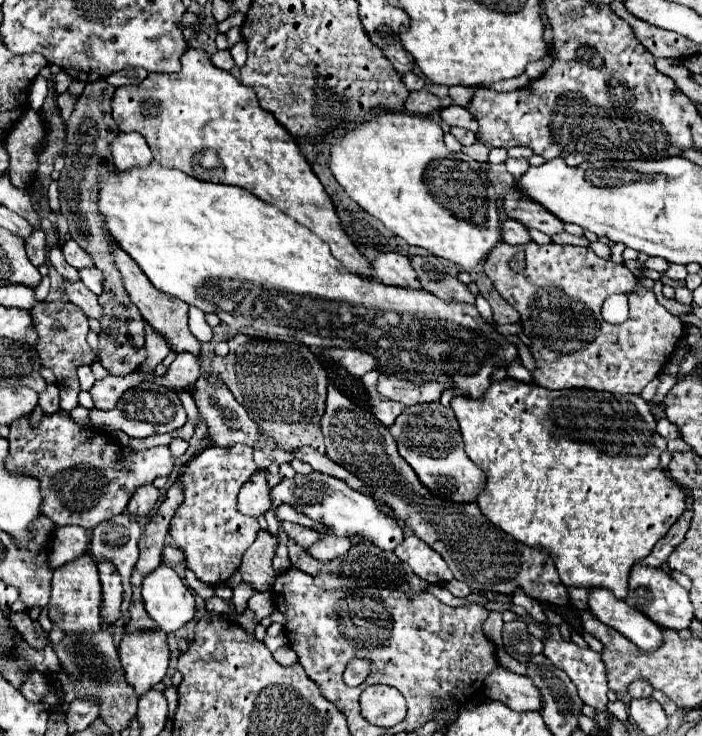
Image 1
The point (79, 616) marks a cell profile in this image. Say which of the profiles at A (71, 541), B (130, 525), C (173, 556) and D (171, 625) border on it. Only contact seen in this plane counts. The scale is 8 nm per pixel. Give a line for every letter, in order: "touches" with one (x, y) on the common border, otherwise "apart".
A: touches (70, 560)
B: touches (92, 557)
C: apart
D: apart

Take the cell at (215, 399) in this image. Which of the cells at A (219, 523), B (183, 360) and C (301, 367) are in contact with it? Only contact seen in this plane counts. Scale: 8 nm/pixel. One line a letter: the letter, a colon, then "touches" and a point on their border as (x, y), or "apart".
A: touches (234, 444)
B: touches (195, 385)
C: touches (240, 405)

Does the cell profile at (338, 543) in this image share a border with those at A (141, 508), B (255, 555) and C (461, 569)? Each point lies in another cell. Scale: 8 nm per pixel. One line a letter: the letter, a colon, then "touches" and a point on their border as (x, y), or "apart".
A: apart
B: apart
C: apart

